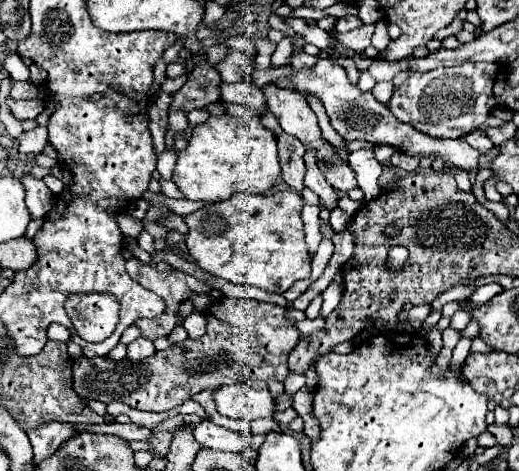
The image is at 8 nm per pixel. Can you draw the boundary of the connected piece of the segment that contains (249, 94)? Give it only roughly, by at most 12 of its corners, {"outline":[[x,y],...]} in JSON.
{"outline":[[251,81],[223,83],[221,101],[267,111],[263,91]]}

